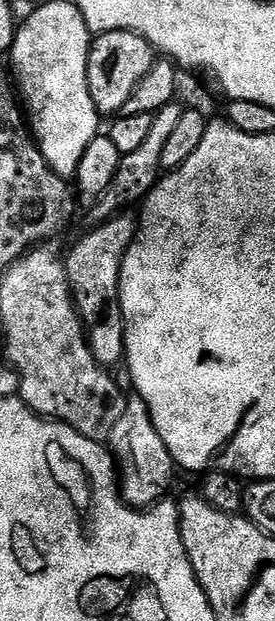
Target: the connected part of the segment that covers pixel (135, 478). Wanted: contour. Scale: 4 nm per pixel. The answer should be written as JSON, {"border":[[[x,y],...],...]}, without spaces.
{"border":[[[131,393],[127,397],[125,412],[112,428],[108,446],[120,465],[120,493],[123,501],[141,510],[157,505],[167,495],[165,493],[172,482],[176,464],[151,422],[147,405],[138,394]]]}

